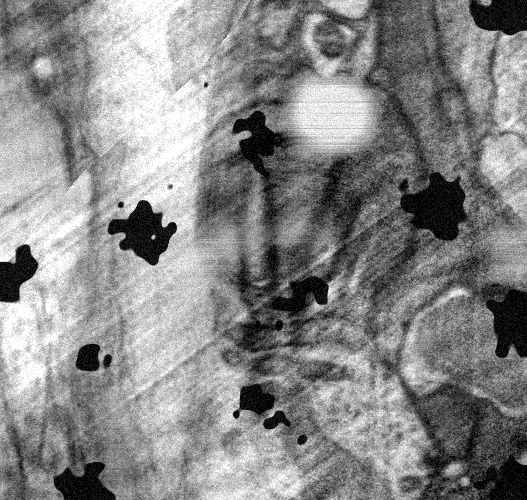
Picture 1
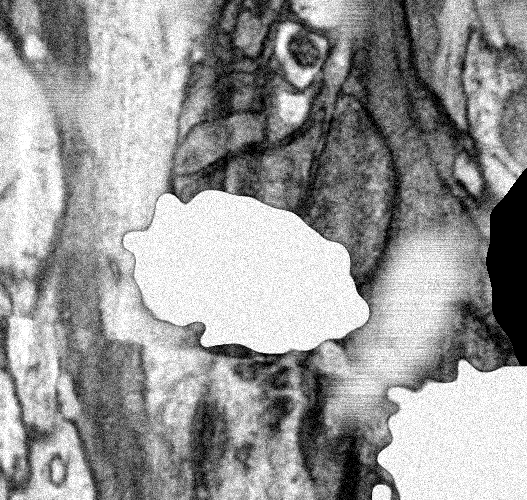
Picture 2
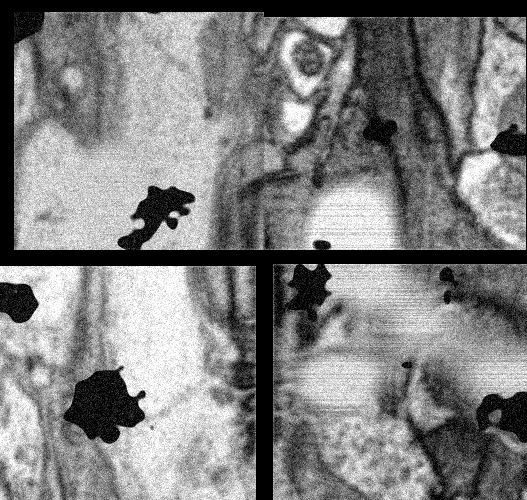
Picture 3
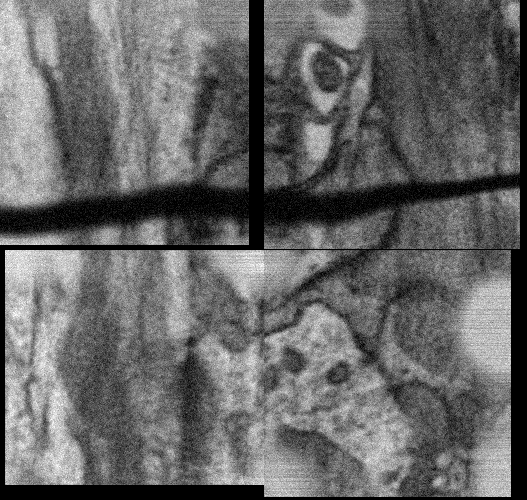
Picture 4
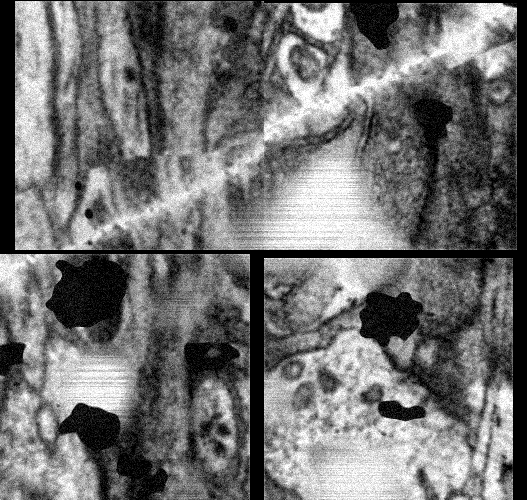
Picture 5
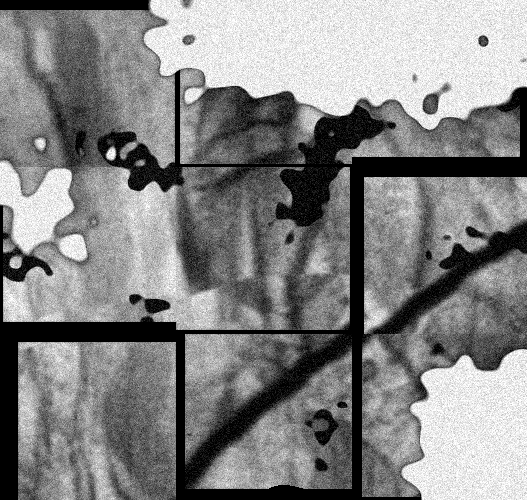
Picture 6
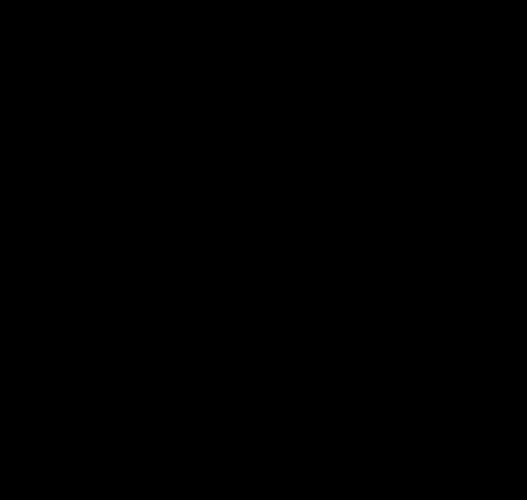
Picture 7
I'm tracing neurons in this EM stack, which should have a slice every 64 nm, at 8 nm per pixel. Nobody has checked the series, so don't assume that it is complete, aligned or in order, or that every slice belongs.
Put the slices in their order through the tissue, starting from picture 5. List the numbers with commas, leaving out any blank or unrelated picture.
5, 4, 6, 2, 1, 3

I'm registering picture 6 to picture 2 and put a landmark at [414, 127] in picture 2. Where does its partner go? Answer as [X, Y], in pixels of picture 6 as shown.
[422, 134]

